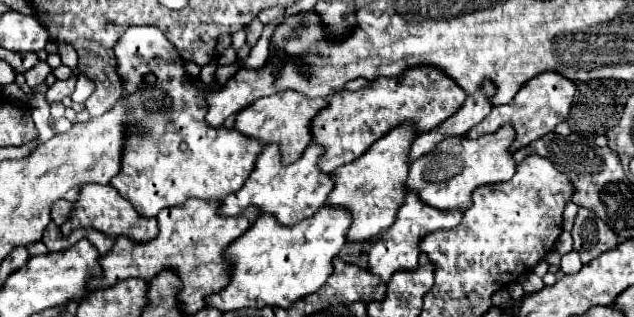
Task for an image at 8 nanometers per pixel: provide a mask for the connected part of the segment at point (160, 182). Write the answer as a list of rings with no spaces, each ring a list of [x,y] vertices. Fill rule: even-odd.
[[[129,27],[115,45],[117,69],[123,77],[123,95],[137,91],[147,73],[157,75],[157,93],[173,99],[173,111],[157,113],[141,119],[143,125],[135,127],[123,147],[121,173],[111,179],[111,185],[123,199],[133,203],[139,215],[157,217],[165,207],[175,207],[191,197],[223,201],[225,195],[237,191],[255,167],[257,155],[263,145],[249,139],[235,129],[207,127],[205,125],[205,99],[201,89],[189,85],[191,77],[185,73],[181,55],[165,39],[157,27]],[[185,141],[187,149],[181,151],[179,143]]]

